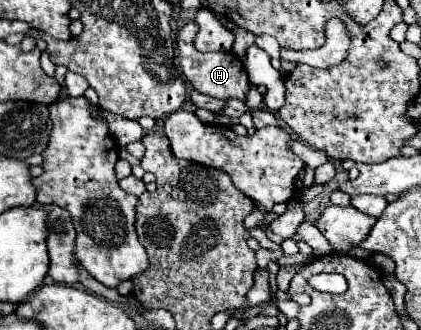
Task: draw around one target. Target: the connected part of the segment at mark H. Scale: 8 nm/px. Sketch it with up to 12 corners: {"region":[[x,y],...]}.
{"region":[[197,25],[177,37],[185,79],[215,99],[245,99],[243,61],[193,49]]}

